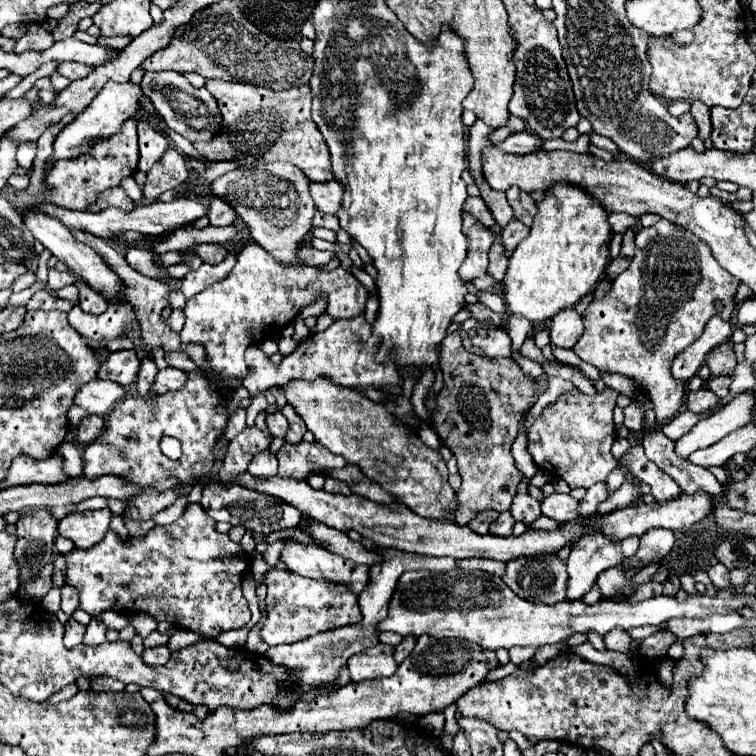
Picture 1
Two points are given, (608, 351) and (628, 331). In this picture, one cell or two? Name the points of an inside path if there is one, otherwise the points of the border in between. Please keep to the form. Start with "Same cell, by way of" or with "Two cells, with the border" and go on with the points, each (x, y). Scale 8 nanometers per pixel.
Same cell, by way of (620, 339)

